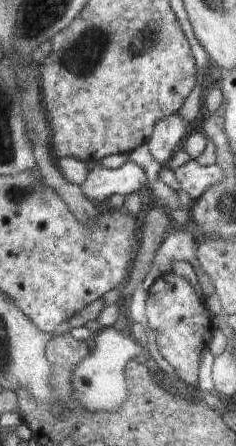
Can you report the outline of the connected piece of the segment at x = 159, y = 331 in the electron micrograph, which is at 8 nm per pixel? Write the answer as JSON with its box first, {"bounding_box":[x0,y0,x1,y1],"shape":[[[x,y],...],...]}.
{"bounding_box":[145,271,210,392],"shape":[[[168,271],[160,274],[147,290],[145,311],[148,324],[155,332],[154,340],[160,354],[174,368],[179,378],[195,392],[199,352],[210,332],[210,311],[204,304],[204,298],[196,294],[189,280]]]}

